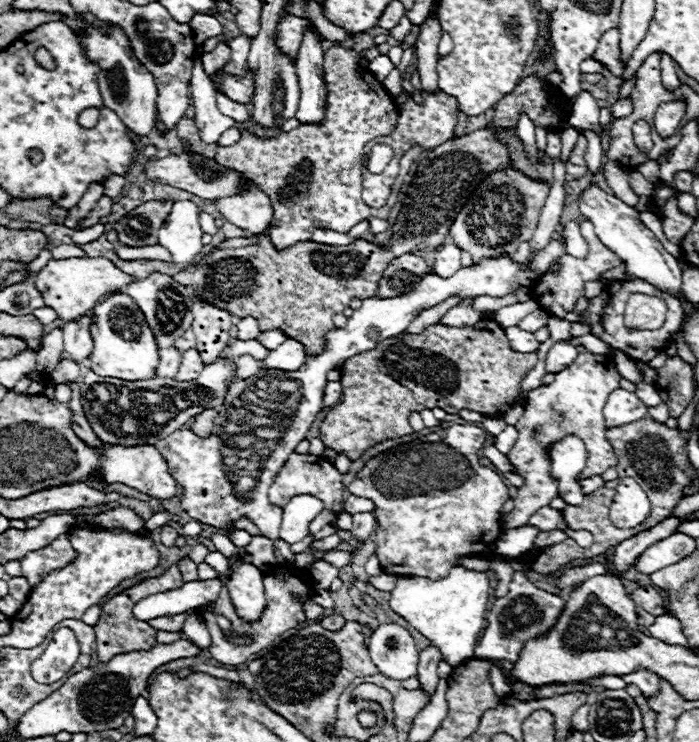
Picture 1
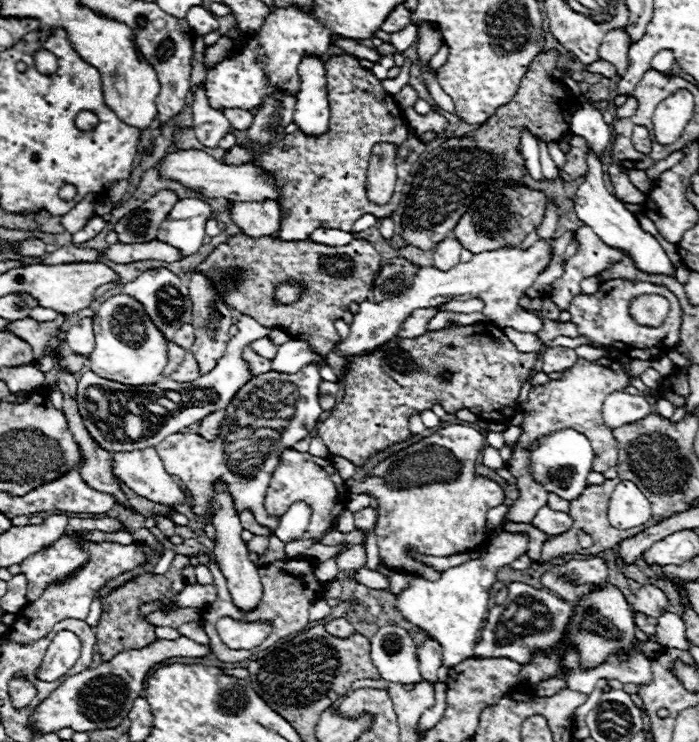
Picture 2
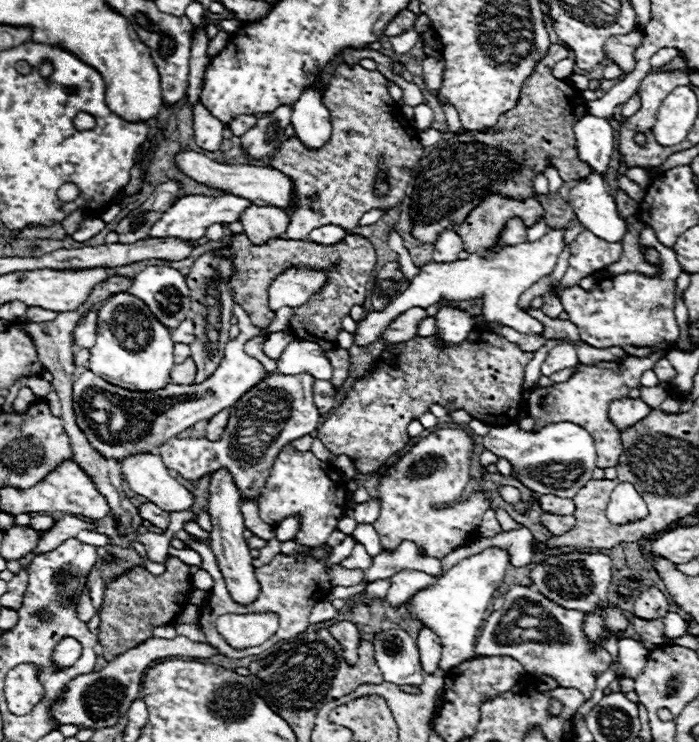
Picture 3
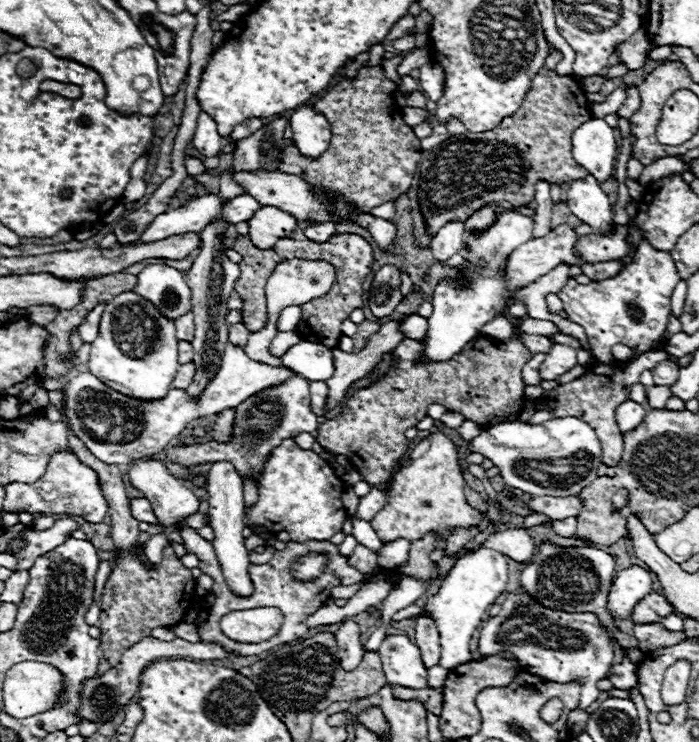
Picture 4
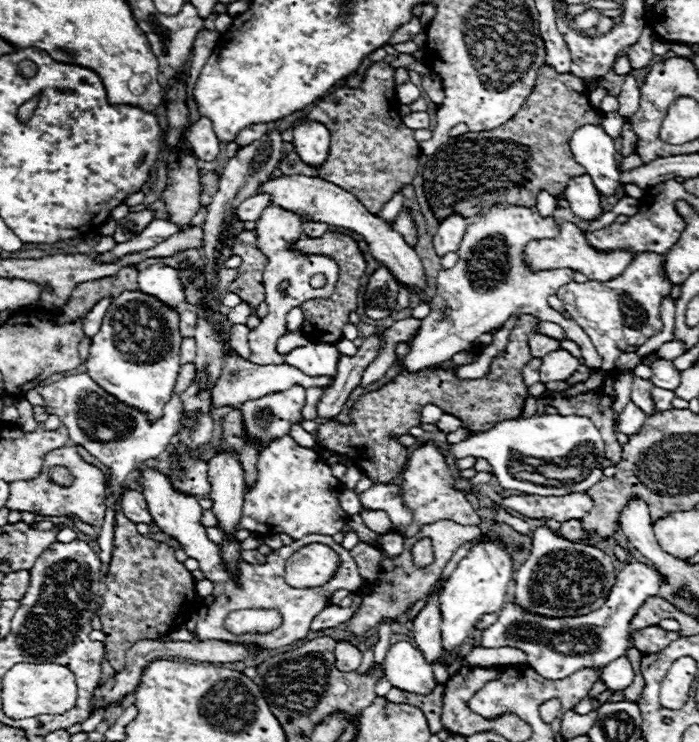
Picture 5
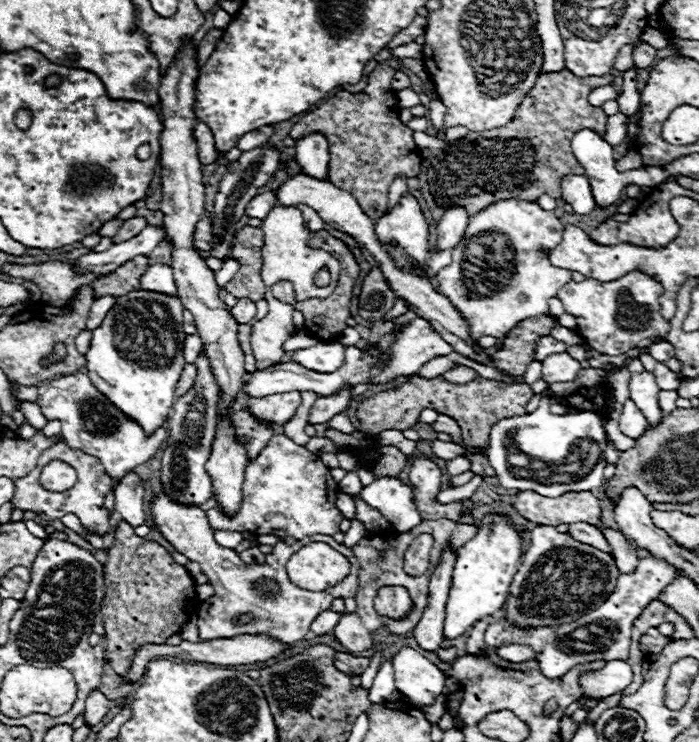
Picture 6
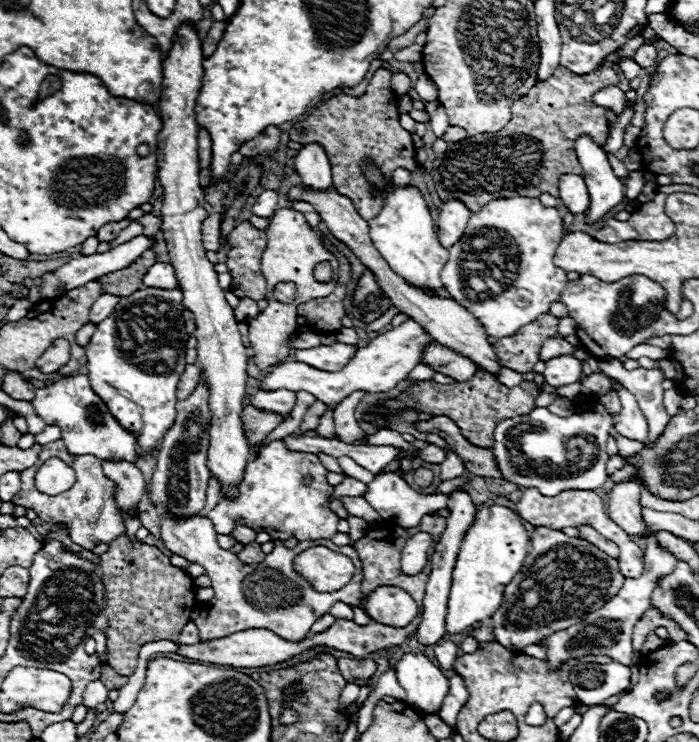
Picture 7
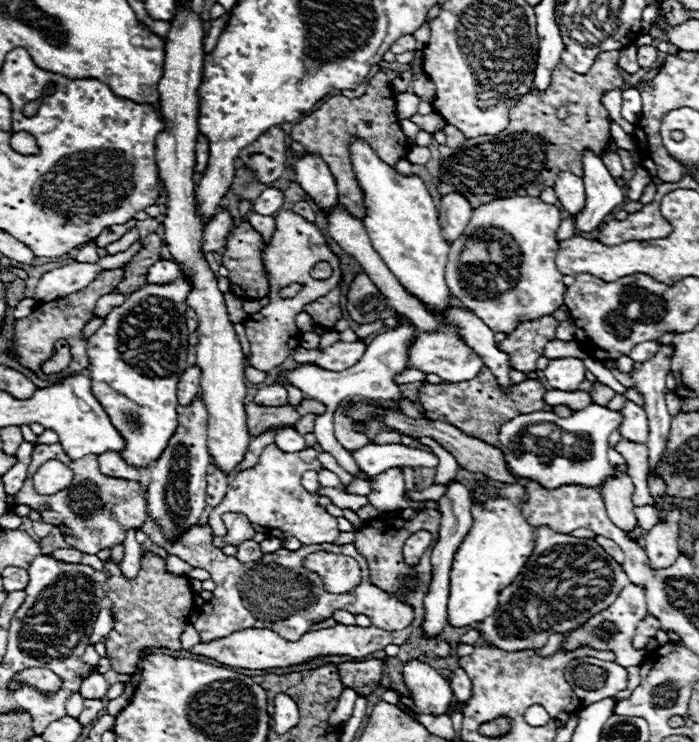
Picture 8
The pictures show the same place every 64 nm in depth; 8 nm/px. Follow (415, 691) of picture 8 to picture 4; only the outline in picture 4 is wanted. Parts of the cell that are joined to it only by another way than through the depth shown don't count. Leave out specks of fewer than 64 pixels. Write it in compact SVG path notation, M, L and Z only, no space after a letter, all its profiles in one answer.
M386 636L378 648L386 682L420 690L428 686L428 668L420 658L418 646L408 636Z

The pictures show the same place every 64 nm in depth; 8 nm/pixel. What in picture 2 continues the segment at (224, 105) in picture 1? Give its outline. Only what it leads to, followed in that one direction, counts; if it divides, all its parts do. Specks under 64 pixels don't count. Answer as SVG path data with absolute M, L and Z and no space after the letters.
M224 110L224 116L228 118L234 130L248 130L248 126L254 120L254 114L248 110Z

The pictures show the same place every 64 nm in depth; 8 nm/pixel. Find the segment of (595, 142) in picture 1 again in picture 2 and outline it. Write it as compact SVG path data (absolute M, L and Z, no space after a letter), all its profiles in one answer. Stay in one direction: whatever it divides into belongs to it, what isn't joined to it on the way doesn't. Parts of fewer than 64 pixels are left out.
M588 154L586 156L588 160L588 174L586 174L586 180L578 186L572 202L574 202L574 212L576 216L594 230L596 236L602 238L602 242L606 242L608 246L614 246L614 248L620 248L622 252L630 252L636 266L640 270L646 270L646 272L656 272L656 274L668 274L668 276L674 276L676 272L670 268L670 260L666 258L664 250L660 248L660 244L646 232L642 232L642 228L638 226L638 220L632 212L628 212L622 202L612 196L606 186L604 186L604 172L602 172L602 164L600 160L594 156L594 154Z

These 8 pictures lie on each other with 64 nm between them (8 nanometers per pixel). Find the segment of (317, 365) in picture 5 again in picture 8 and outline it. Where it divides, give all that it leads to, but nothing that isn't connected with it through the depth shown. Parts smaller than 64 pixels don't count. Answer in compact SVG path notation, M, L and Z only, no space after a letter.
M362 340L356 342L336 342L334 346L318 352L318 350L306 350L306 348L296 348L294 350L294 360L298 364L304 362L316 362L320 368L326 370L346 370L354 366L366 352L366 344Z

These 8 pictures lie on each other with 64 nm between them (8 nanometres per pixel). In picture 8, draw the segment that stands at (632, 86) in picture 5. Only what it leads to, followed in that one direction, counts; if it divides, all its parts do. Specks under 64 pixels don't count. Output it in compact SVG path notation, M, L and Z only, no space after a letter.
M628 46L624 50L620 50L620 60L618 60L618 66L624 68L628 74L634 74L640 70L638 62L636 62L636 52L638 48L636 46Z

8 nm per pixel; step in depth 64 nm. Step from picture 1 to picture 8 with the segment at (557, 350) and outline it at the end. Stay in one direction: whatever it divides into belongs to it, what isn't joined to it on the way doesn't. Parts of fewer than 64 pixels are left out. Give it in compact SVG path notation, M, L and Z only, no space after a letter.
M578 358L550 360L544 370L548 386L552 390L562 390L562 392L578 392L580 384L584 382L584 374L586 366Z

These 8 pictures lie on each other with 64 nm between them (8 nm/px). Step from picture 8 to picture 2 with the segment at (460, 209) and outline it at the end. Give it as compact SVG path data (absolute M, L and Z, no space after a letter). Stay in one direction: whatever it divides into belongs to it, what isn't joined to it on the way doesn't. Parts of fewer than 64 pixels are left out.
M454 236L444 238L434 248L434 266L442 270L452 268L456 262L460 262L460 252L462 252L462 244Z

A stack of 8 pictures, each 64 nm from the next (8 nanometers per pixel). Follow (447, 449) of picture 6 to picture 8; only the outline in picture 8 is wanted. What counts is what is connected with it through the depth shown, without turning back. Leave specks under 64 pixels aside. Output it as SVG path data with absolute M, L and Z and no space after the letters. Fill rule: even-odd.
M274 426L278 428L276 436L274 436L274 444L284 450L284 452L300 452L304 450L304 436L300 436L294 428L282 428L282 426ZM368 444L354 454L354 460L370 476L382 474L384 470L396 468L396 466L412 466L412 468L438 466L438 458L434 454L424 452L424 450L412 450L402 444L386 444L386 446Z

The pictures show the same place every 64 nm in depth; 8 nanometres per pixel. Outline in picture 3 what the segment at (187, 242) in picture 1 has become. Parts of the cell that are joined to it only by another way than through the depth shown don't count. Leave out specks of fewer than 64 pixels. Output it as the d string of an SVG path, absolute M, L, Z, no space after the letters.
M224 194L220 198L212 198L212 196L184 196L180 198L170 210L166 210L162 214L162 218L152 226L150 230L150 238L182 238L182 240L192 240L196 244L196 240L200 240L204 236L204 230L216 222L238 222L242 212L246 208L250 208L252 202L240 196L232 196L232 194Z

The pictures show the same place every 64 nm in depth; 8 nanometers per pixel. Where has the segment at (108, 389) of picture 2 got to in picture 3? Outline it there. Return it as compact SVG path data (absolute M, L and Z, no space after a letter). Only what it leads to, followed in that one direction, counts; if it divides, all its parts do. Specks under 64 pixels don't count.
M234 304L234 316L238 318L240 336L228 342L216 374L212 374L212 378L204 380L198 386L168 384L156 394L140 394L120 390L102 380L100 376L92 374L90 370L80 374L72 384L72 408L80 432L84 432L86 440L94 446L94 450L110 460L124 460L134 454L158 452L158 446L178 436L182 430L194 426L200 420L212 418L224 408L232 408L248 390L258 386L268 376L268 372L258 360L250 360L250 356L244 352L244 342L248 342L248 338L260 332L270 332L270 328L260 330L252 326L240 304Z

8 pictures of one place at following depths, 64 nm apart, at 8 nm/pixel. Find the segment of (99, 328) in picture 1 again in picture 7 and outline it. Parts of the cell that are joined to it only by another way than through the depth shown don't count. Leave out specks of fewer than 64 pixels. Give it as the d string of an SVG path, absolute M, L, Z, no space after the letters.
M142 288L130 296L124 296L112 314L98 324L94 336L86 346L88 358L88 378L92 390L108 404L108 410L128 432L136 436L136 444L142 450L140 456L148 456L158 450L160 440L172 428L176 420L176 384L180 374L186 368L186 340L188 332L184 330L182 318L182 290L160 290L160 288Z

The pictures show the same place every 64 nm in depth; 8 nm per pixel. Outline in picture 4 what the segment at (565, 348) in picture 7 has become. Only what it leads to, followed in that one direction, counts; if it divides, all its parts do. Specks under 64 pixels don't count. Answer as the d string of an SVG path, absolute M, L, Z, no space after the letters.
M524 334L522 340L524 340L524 346L526 346L532 354L538 354L538 352L544 352L544 354L546 354L546 352L554 346L554 342L552 342L550 338L538 336L538 334Z

